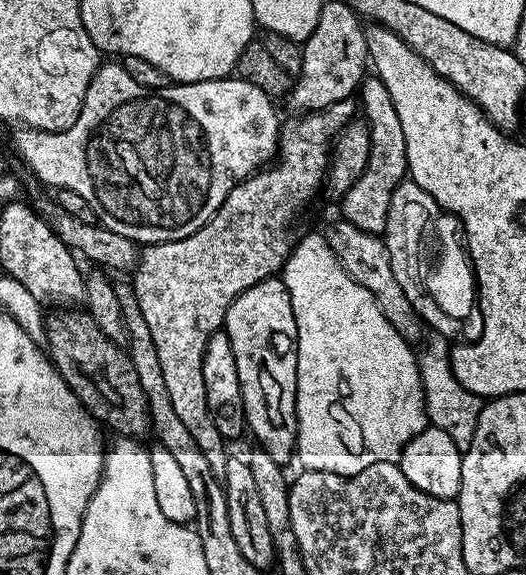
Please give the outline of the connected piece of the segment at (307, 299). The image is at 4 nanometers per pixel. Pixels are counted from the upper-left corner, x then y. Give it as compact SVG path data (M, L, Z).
M304 235L295 240L293 249L288 255L288 262L285 263L282 272L282 278L286 289L290 293L290 305L294 309L296 318L296 356L298 357L298 369L296 370L296 450L295 458L300 459L300 467L306 471L325 471L326 473L338 473L339 475L357 475L362 473L370 465L379 463L396 463L399 460L402 449L422 429L429 424L433 427L440 428L452 436L454 443L458 445L461 454L468 451L470 443L473 440L474 429L477 428L478 417L483 407L483 398L479 395L470 393L465 389L457 378L454 377L451 362L451 344L444 335L435 333L429 334L426 347L423 349L418 364L416 364L416 355L411 351L409 340L402 338L386 321L382 309L374 301L370 289L362 289L346 273L346 269L338 261L338 257L330 249L327 238L320 235Z

